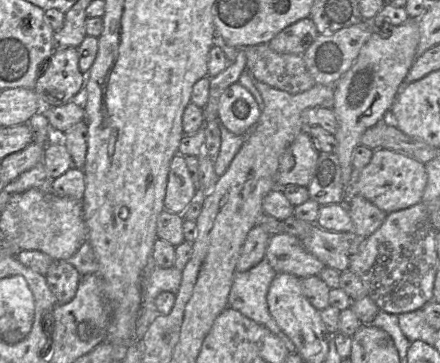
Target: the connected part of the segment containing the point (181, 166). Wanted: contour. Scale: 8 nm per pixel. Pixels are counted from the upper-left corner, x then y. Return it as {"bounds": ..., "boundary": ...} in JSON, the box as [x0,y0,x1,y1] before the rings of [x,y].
{"bounds":[164,153,196,214],"boundary":[[[176,153],[169,166],[164,209],[171,213],[182,214],[195,195],[196,189],[185,158]]]}

